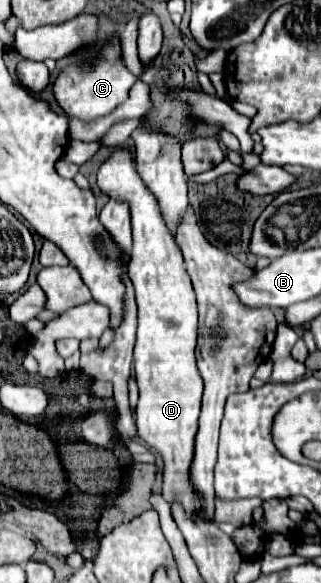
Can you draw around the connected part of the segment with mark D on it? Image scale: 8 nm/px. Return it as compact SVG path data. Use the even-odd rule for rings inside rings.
M118 150L112 154L110 160L106 160L98 170L98 186L102 192L106 192L112 198L120 198L130 202L130 214L132 214L132 252L128 262L128 278L132 280L134 292L136 292L136 304L138 304L138 338L134 346L134 364L136 364L136 384L140 388L140 400L136 406L136 426L138 436L160 454L164 466L162 466L162 496L168 502L178 502L184 510L188 510L188 516L192 516L196 522L204 524L204 528L212 528L212 520L204 516L204 496L194 488L190 480L190 466L194 456L194 438L198 432L198 414L200 414L200 398L202 398L202 380L200 370L196 368L196 326L198 326L198 312L196 312L196 298L190 284L190 276L184 268L182 252L176 246L174 238L170 236L168 228L164 226L160 218L160 210L156 204L156 198L146 190L144 182L140 180L132 156L128 150Z

